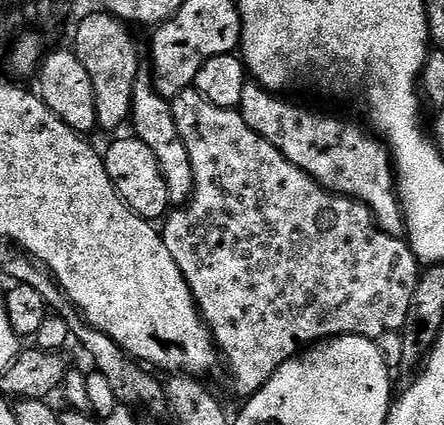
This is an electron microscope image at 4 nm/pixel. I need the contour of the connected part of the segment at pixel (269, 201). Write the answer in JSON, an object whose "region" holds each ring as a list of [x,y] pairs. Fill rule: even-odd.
{"region":[[[193,88],[183,90],[183,94],[176,96],[171,101],[173,106],[173,117],[175,118],[175,126],[179,129],[179,138],[183,138],[183,146],[187,146],[187,154],[191,162],[191,170],[193,171],[193,195],[188,201],[187,206],[178,207],[176,210],[170,211],[164,217],[163,225],[160,229],[163,242],[167,246],[171,258],[175,258],[175,266],[179,266],[179,270],[183,274],[183,278],[187,282],[187,286],[191,290],[191,294],[195,298],[198,310],[201,311],[201,319],[209,326],[213,339],[219,349],[220,355],[229,363],[229,372],[233,375],[233,388],[241,395],[241,398],[254,396],[263,385],[271,378],[271,374],[275,374],[275,370],[279,370],[279,366],[283,366],[283,362],[287,362],[292,356],[298,355],[302,350],[323,340],[332,340],[335,336],[362,336],[368,340],[380,341],[381,336],[385,336],[388,332],[393,334],[400,333],[401,327],[407,322],[407,310],[411,307],[411,298],[415,294],[415,286],[417,285],[417,277],[419,275],[419,261],[417,255],[411,250],[408,239],[400,240],[399,238],[391,238],[391,234],[383,234],[383,230],[377,226],[376,220],[373,219],[372,212],[365,204],[360,204],[357,200],[353,200],[350,196],[337,196],[334,192],[328,192],[326,188],[321,188],[319,182],[315,182],[306,172],[299,170],[299,166],[295,166],[295,162],[287,162],[287,158],[283,158],[283,154],[279,150],[275,150],[275,146],[271,146],[271,142],[267,142],[267,138],[263,138],[259,134],[255,134],[255,130],[251,130],[251,126],[247,126],[247,122],[243,122],[240,111],[232,108],[220,108],[219,106],[211,106],[211,102],[207,102],[207,98],[203,98],[203,94],[199,94]]]}

